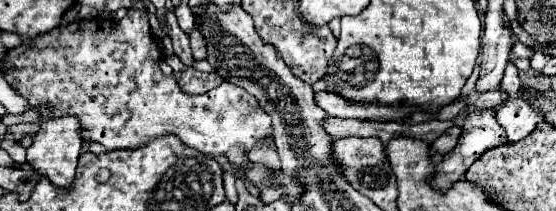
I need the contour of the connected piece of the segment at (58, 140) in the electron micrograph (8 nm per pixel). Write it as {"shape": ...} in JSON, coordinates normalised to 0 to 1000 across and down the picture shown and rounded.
{"shape":[[[110,550],[74,578],[70,626],[59,645],[56,701],[49,701],[49,768],[81,825],[99,882],[128,882],[135,844],[138,758],[146,739],[149,701],[149,645],[146,645],[146,588],[135,569],[135,550]]]}

